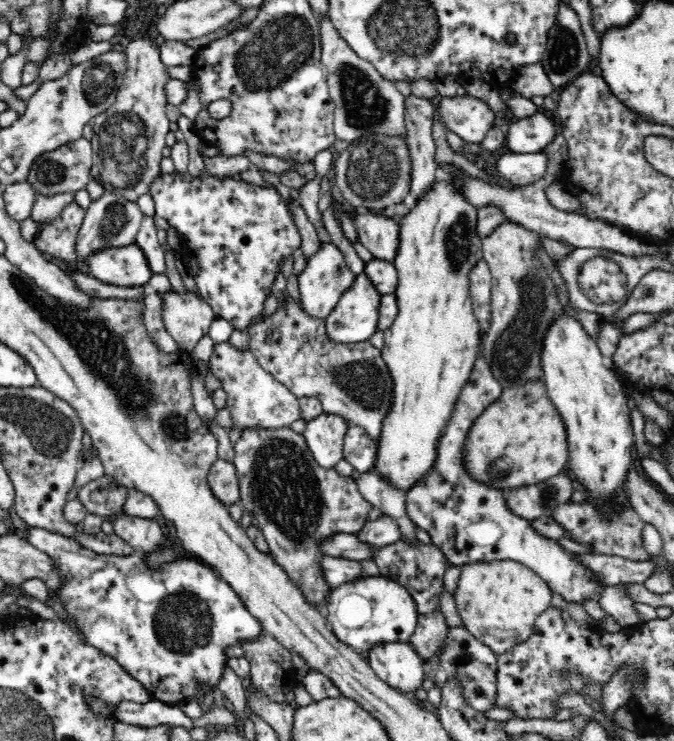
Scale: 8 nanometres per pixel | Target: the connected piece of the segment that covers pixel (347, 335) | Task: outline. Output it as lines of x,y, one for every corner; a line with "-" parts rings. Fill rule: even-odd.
363,273
325,318
326,334
335,344
368,341
376,332
380,295

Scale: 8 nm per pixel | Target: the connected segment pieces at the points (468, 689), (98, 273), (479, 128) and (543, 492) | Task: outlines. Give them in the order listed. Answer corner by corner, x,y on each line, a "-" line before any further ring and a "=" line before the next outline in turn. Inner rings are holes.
450,626
446,638
434,654
430,658
423,659
425,674
432,680
434,687
438,685
442,689
446,683
458,681
463,689
465,702
472,709
484,713
485,710
495,707
497,655
489,646
470,634
464,626
=
136,244
98,252
90,256
87,264
92,276
113,286
143,286
154,276
144,252
=
467,94
463,97
442,97
436,112
447,130
468,144
480,144
498,118
498,114
486,103
=
560,473
542,484
509,490
505,492
504,499
506,507
514,515
530,521
540,516
550,517
556,506
571,500
572,491
572,480

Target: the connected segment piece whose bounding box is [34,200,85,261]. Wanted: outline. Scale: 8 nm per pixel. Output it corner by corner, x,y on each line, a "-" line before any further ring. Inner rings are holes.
72,201
50,225
42,225
34,241
38,251
47,259
75,260
75,243
82,227
85,211

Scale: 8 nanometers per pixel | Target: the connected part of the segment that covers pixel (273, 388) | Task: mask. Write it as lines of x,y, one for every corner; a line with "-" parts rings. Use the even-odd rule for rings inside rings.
230,341
214,344
208,361
209,370
221,382
226,393
226,405
232,426
229,431
242,432
246,429
290,429
291,424
300,420
299,398
278,379
264,370
256,356
247,350
238,349

